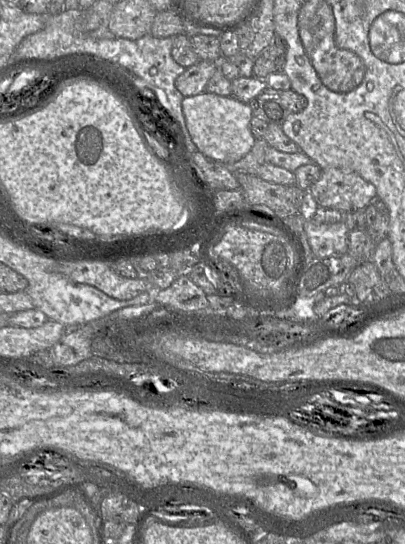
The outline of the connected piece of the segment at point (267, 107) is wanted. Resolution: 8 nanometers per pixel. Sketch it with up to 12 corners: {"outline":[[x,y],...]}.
{"outline":[[267,87],[248,104],[253,116],[282,125],[305,109],[292,89]]}

